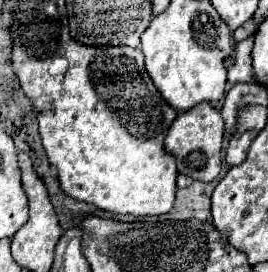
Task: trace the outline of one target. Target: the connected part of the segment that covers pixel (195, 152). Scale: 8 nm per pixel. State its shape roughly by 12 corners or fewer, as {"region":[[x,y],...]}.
{"region":[[208,102],[182,112],[166,136],[178,172],[220,174],[224,120]]}

